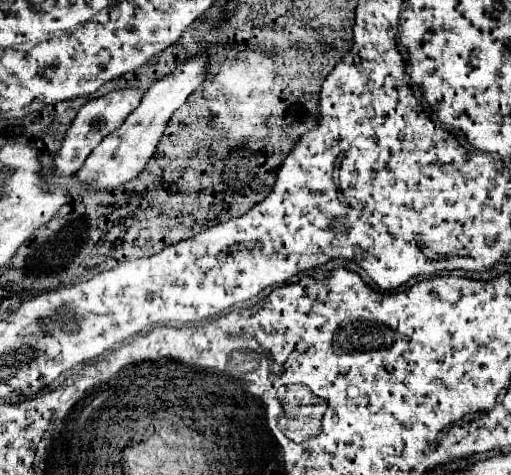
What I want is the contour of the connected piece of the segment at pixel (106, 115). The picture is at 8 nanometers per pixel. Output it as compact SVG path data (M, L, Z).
M117 90L117 92L111 92L111 94L105 94L97 100L91 100L87 102L79 114L75 116L75 120L71 122L65 138L63 138L63 144L59 148L59 152L53 156L53 176L57 178L69 178L73 176L81 166L83 162L89 158L89 154L99 146L99 142L109 136L113 130L117 130L129 112L135 110L135 106L139 106L143 98L143 92L141 90Z

